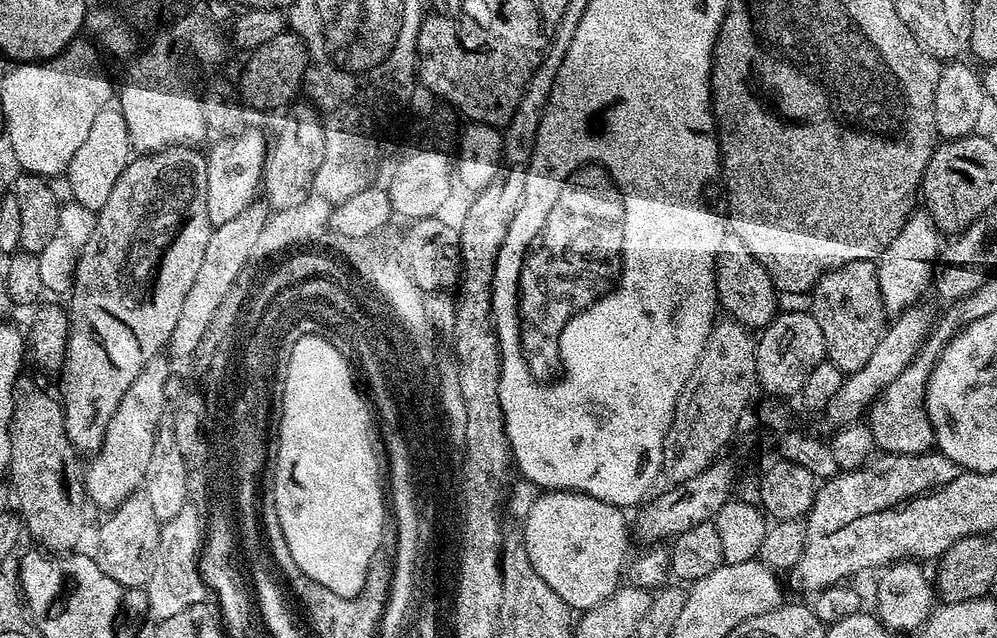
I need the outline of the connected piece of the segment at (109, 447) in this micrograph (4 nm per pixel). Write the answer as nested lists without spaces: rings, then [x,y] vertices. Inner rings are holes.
[[[164,358],[147,362],[141,373],[126,390],[114,418],[110,418],[104,439],[91,457],[92,465],[86,468],[83,484],[86,496],[103,510],[117,508],[131,492],[137,491],[144,483],[146,468],[154,450],[159,419],[165,416],[164,399],[168,396],[168,364]]]

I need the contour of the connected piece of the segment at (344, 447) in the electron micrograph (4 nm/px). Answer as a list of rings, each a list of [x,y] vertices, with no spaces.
[[[319,338],[300,340],[300,344],[296,344],[296,352],[290,353],[288,400],[282,402],[282,426],[278,429],[280,441],[276,444],[276,485],[270,488],[270,494],[276,500],[278,522],[282,526],[282,534],[286,534],[286,546],[292,555],[291,563],[296,564],[308,580],[318,582],[326,590],[343,596],[356,596],[360,593],[360,580],[364,580],[368,556],[372,556],[376,540],[380,540],[380,484],[376,484],[376,478],[382,472],[382,448],[378,443],[377,429],[372,429],[374,419],[354,379],[353,365],[349,357],[347,360],[344,356],[347,355],[341,349],[330,346]]]

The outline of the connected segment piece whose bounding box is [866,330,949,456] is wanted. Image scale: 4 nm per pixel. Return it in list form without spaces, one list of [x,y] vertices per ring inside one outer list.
[[[936,330],[929,331],[915,358],[904,367],[902,374],[898,374],[898,378],[894,378],[894,382],[890,382],[890,386],[882,389],[867,409],[866,425],[872,431],[874,443],[881,453],[917,456],[923,452],[933,451],[936,435],[928,411],[924,409],[924,392],[928,388],[928,375],[931,374],[948,342],[947,335],[943,336]]]

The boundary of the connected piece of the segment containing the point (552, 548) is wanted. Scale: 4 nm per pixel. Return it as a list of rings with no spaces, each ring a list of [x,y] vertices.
[[[544,490],[528,508],[522,521],[526,552],[534,570],[569,609],[587,610],[598,606],[622,584],[622,573],[626,568],[628,552],[628,520],[625,509],[610,502],[602,502],[585,492],[567,490]]]

